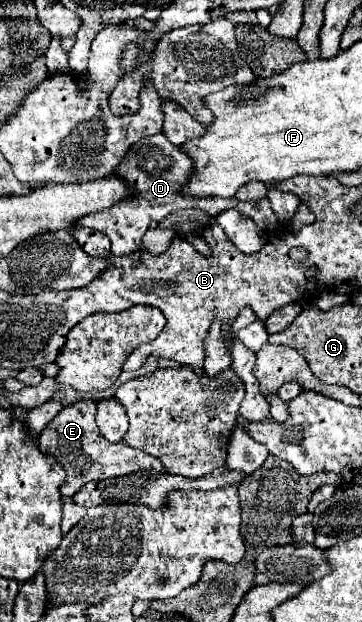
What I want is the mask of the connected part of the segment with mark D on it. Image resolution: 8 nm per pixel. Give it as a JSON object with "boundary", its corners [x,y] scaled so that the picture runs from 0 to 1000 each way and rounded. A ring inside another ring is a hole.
{"boundary":[[[453,215],[431,219],[403,219],[381,232],[365,235],[354,251],[337,257],[331,270],[320,273],[320,283],[343,286],[354,299],[365,302],[365,315],[337,322],[331,328],[315,328],[309,334],[287,341],[265,341],[254,347],[238,347],[221,354],[221,363],[260,367],[271,373],[287,373],[309,386],[309,408],[359,408],[387,399],[398,373],[414,367],[414,357],[436,360],[453,354],[464,344],[508,334],[541,334],[569,341],[575,347],[602,347],[619,338],[657,338],[663,344],[702,350],[707,344],[696,341],[702,328],[696,325],[663,325],[652,318],[641,322],[608,322],[602,315],[575,315],[575,318],[547,318],[547,315],[514,315],[503,312],[503,302],[525,293],[536,277],[536,260],[497,241],[486,238]]]}

